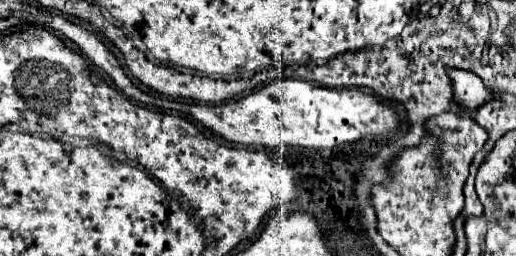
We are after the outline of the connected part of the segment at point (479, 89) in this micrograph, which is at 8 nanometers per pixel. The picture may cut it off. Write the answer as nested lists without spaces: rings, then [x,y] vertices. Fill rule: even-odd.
[[[447,69],[447,75],[453,81],[455,89],[455,101],[459,101],[465,107],[477,107],[483,101],[491,99],[489,89],[483,85],[483,81],[471,73],[471,71],[461,71],[461,69]]]

